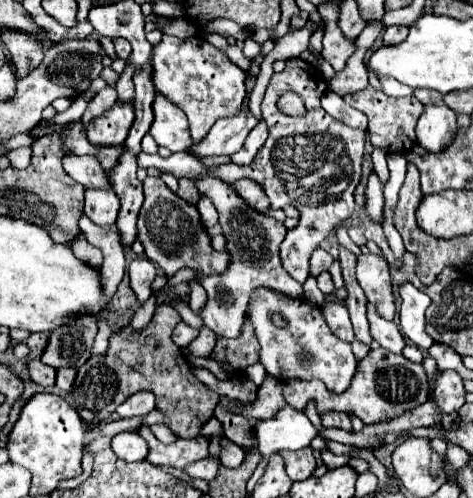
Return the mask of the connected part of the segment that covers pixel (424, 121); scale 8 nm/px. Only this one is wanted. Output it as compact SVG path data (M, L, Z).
M443 102L427 104L417 122L415 132L417 132L417 144L425 152L435 154L453 142L453 136L457 132L455 112L447 108Z

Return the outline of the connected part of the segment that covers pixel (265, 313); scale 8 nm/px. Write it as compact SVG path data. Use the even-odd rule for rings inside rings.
M257 288L251 294L247 314L253 320L255 334L261 344L261 364L271 376L279 380L319 378L327 386L327 390L335 394L347 390L357 368L357 358L351 350L351 344L339 340L329 330L319 306L315 306L305 298L281 298L275 290ZM273 312L279 312L283 316L285 320L283 328L277 328L273 324L271 320Z

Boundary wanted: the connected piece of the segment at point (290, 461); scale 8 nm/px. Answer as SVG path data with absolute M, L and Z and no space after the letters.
M311 446L295 450L295 452L283 450L283 452L279 452L279 456L283 458L285 470L287 470L291 480L305 480L315 470L315 456L313 456Z

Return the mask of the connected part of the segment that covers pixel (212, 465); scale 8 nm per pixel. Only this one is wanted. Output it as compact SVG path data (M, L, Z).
M205 458L199 462L193 462L191 466L185 468L185 472L193 478L203 478L207 482L211 482L211 478L215 478L215 474L219 472L219 458Z

